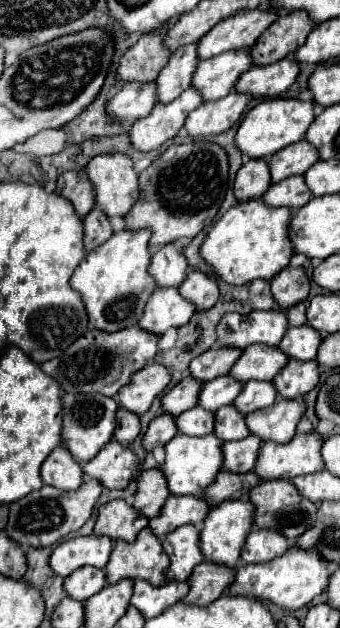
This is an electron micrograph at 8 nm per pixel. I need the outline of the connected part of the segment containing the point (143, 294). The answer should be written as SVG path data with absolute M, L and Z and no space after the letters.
M119 230L103 246L87 252L81 264L77 266L69 284L73 286L73 290L81 294L81 300L89 314L91 328L113 332L129 328L141 318L145 302L155 290L153 278L147 274L149 238L149 230Z

